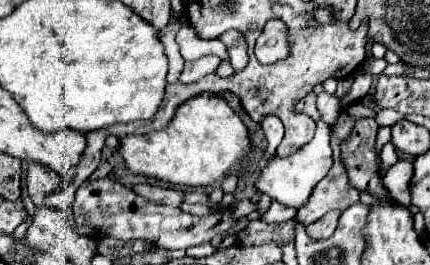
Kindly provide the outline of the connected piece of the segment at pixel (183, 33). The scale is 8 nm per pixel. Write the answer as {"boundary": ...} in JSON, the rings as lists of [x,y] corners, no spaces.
{"boundary":[[[179,28],[177,32],[177,44],[181,48],[181,56],[185,60],[197,60],[207,54],[217,54],[221,60],[229,60],[227,50],[221,40],[203,40],[197,36],[193,28]]]}

